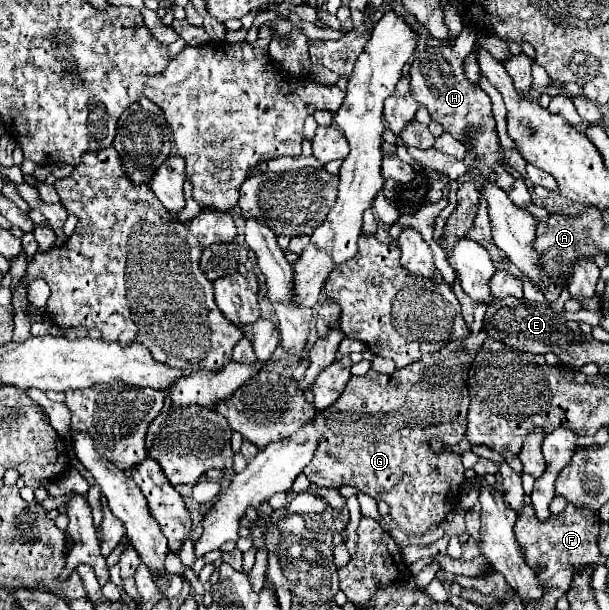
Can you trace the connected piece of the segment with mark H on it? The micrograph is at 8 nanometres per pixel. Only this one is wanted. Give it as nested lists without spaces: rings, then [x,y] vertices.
[[[463,30],[459,38],[455,38],[455,46],[427,46],[425,50],[415,54],[411,64],[411,96],[429,110],[431,120],[439,122],[445,132],[449,132],[459,142],[465,140],[465,130],[471,128],[471,140],[477,148],[477,154],[483,156],[487,152],[495,152],[499,148],[499,138],[495,130],[495,118],[491,112],[491,98],[481,90],[479,84],[467,80],[463,72],[463,60],[471,54],[475,46],[477,34],[473,30]]]

